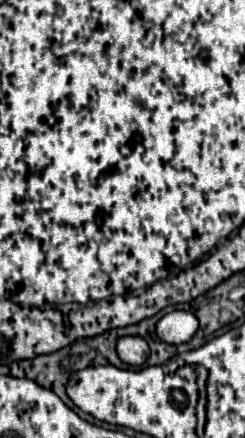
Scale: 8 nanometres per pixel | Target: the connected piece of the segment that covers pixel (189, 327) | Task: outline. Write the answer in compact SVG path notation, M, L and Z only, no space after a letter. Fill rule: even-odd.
M175 310L165 314L157 326L155 326L155 334L167 342L167 344L183 344L189 342L191 336L195 334L199 322L191 312L183 312L183 310Z

